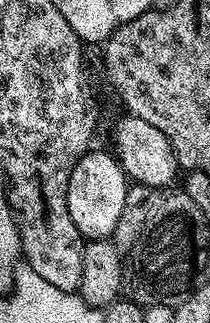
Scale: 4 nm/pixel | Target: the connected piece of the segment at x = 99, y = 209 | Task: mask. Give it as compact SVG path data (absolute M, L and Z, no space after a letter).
M95 149L78 159L70 175L66 203L70 219L74 219L74 227L78 227L81 237L90 241L103 241L111 238L114 226L118 224L130 181L124 176L124 168L111 152L103 153Z

